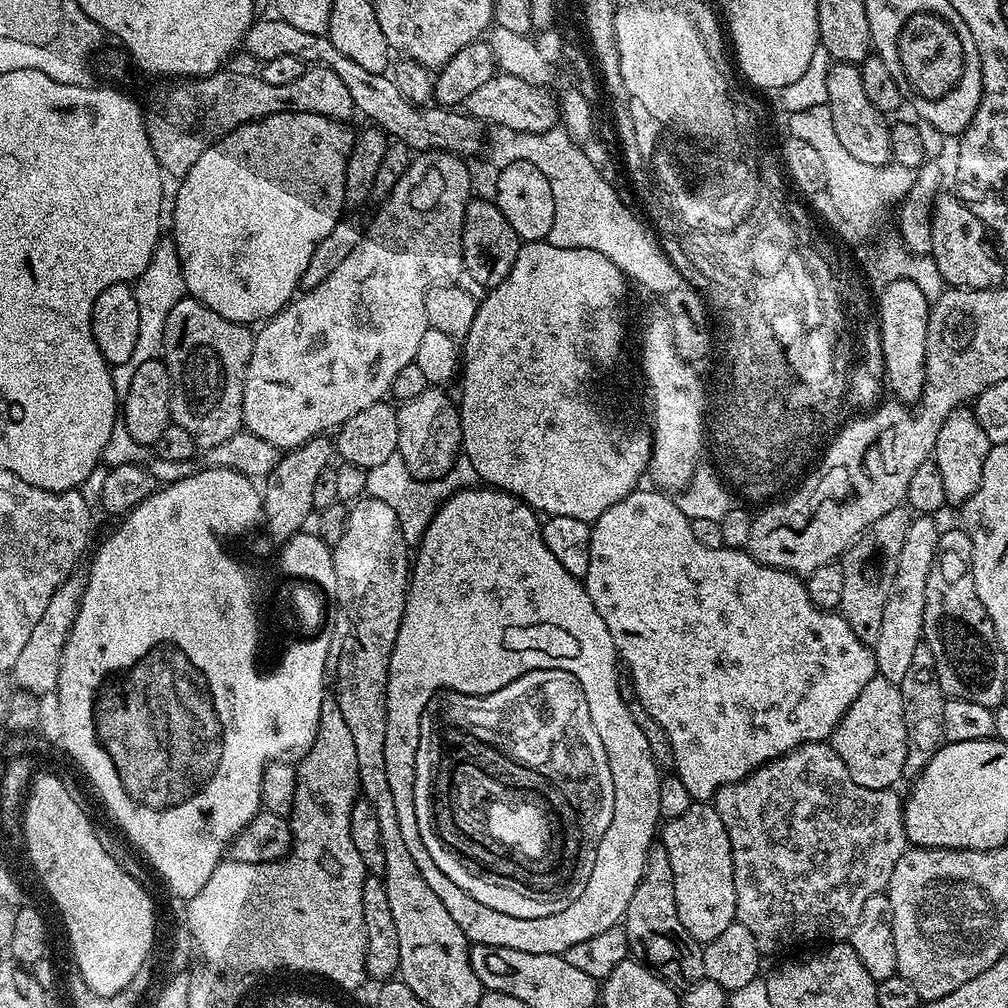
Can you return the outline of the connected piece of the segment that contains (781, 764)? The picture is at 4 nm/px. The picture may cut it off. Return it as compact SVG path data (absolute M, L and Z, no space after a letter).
M813 742L810 744L799 744L797 748L787 752L784 756L780 756L777 760L770 760L766 764L761 764L755 768L753 772L749 772L742 780L736 780L732 784L722 785L714 797L714 807L718 818L722 818L722 826L726 826L726 834L730 838L730 846L732 847L732 861L734 862L734 894L736 895L736 920L746 926L746 930L750 930L750 934L754 934L754 942L758 942L758 950L765 956L772 956L775 952L780 952L783 948L788 948L791 944L812 944L815 940L824 940L820 942L844 942L851 937L854 926L858 926L858 918L862 914L862 906L866 902L866 898L871 896L879 896L885 891L890 882L890 874L894 874L894 866L898 866L898 858L902 858L902 854L909 847L908 835L904 832L904 813L902 811L902 796L896 793L892 788L867 788L866 786L858 786L858 782L854 782L854 778L850 774L850 770L846 770L846 762L842 762L842 758L838 758L838 754L833 750L831 743Z

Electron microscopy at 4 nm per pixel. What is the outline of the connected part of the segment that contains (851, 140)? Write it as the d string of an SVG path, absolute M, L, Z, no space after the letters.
M836 62L833 68L823 77L826 88L827 105L834 126L834 134L838 134L838 142L854 154L860 162L878 164L893 159L889 125L884 125L885 117L879 108L866 98L866 89L862 87L860 69L855 64Z

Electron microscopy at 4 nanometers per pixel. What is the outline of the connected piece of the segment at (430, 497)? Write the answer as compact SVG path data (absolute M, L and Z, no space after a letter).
M399 453L386 458L379 466L369 469L367 474L367 495L378 498L390 506L398 515L399 528L403 540L410 548L417 547L423 539L429 522L436 515L437 509L455 492L473 487L479 481L473 462L465 456L457 457L456 463L441 479L422 480L406 469Z

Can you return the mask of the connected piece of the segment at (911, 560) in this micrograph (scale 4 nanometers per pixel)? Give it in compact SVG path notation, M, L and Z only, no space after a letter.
M917 515L906 530L902 555L898 558L898 574L894 574L894 586L886 602L886 611L882 613L882 627L878 633L878 642L874 646L877 673L897 686L906 675L914 649L922 643L924 634L926 578L930 578L930 566L934 566L936 554L940 551L942 531L941 525L936 525L932 520L934 519L931 515Z

